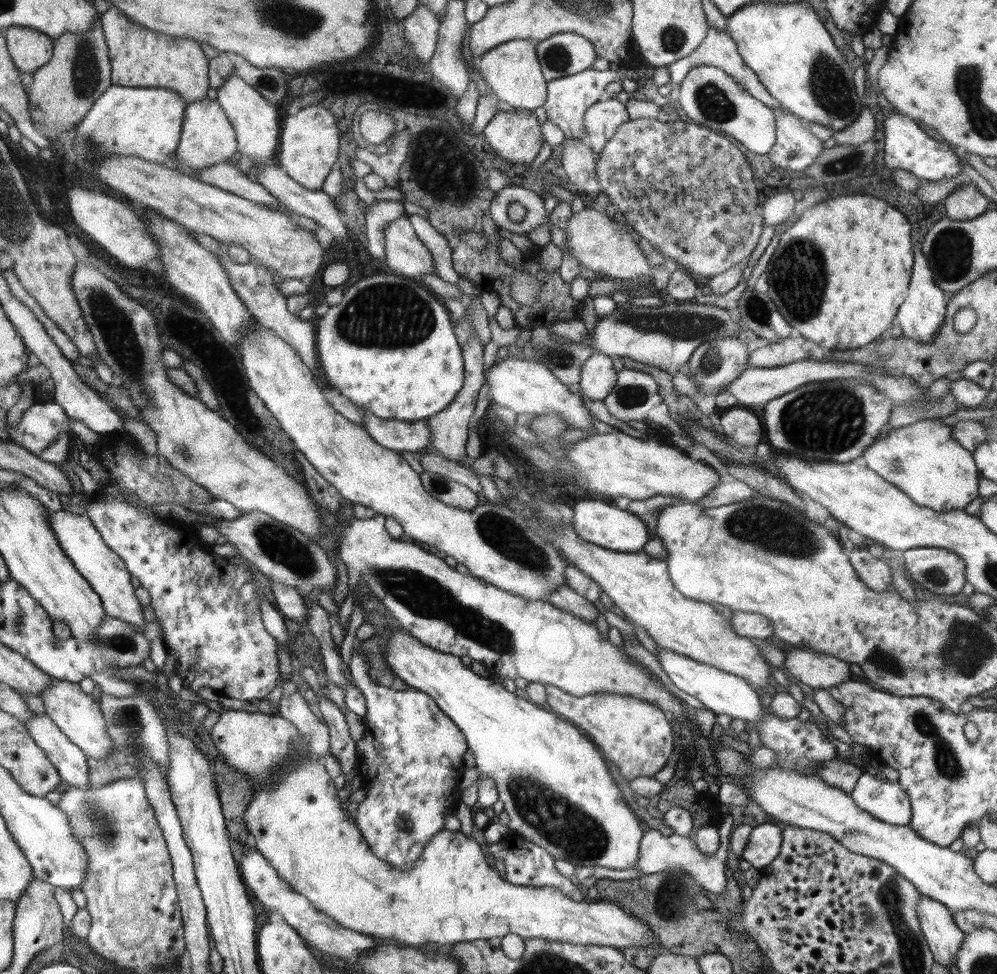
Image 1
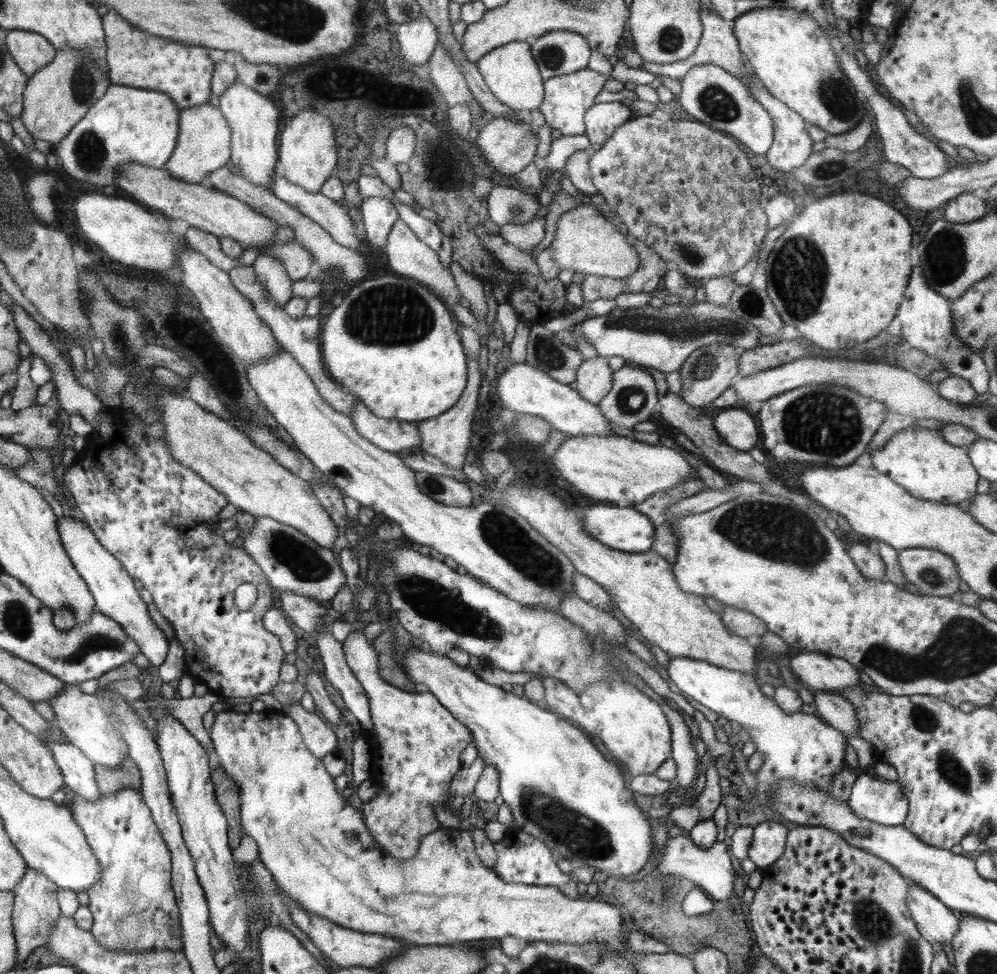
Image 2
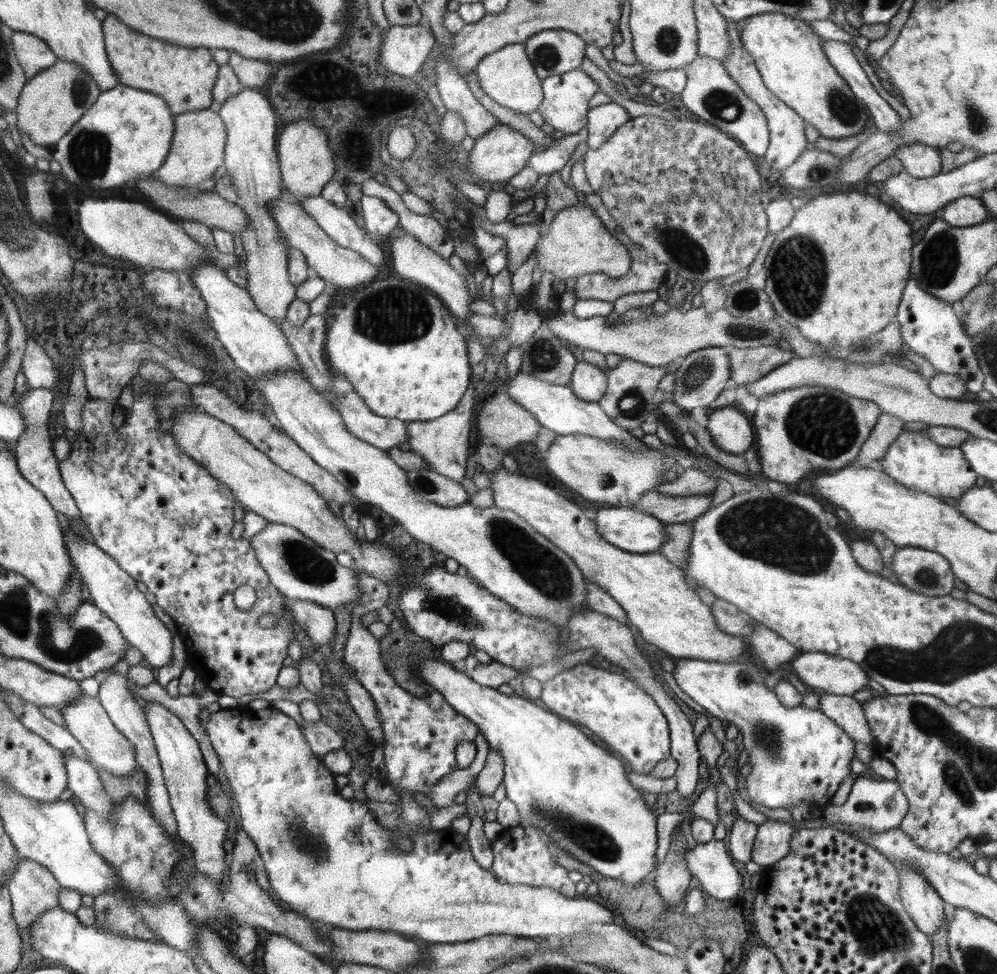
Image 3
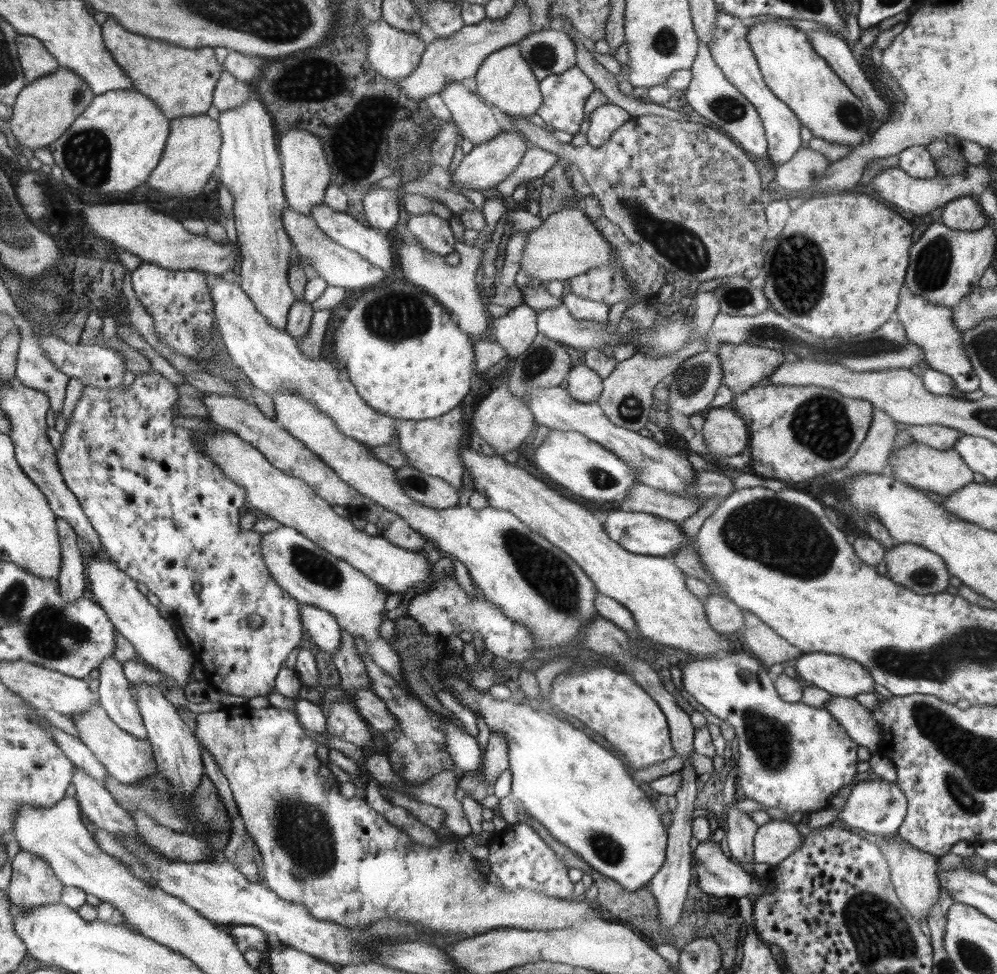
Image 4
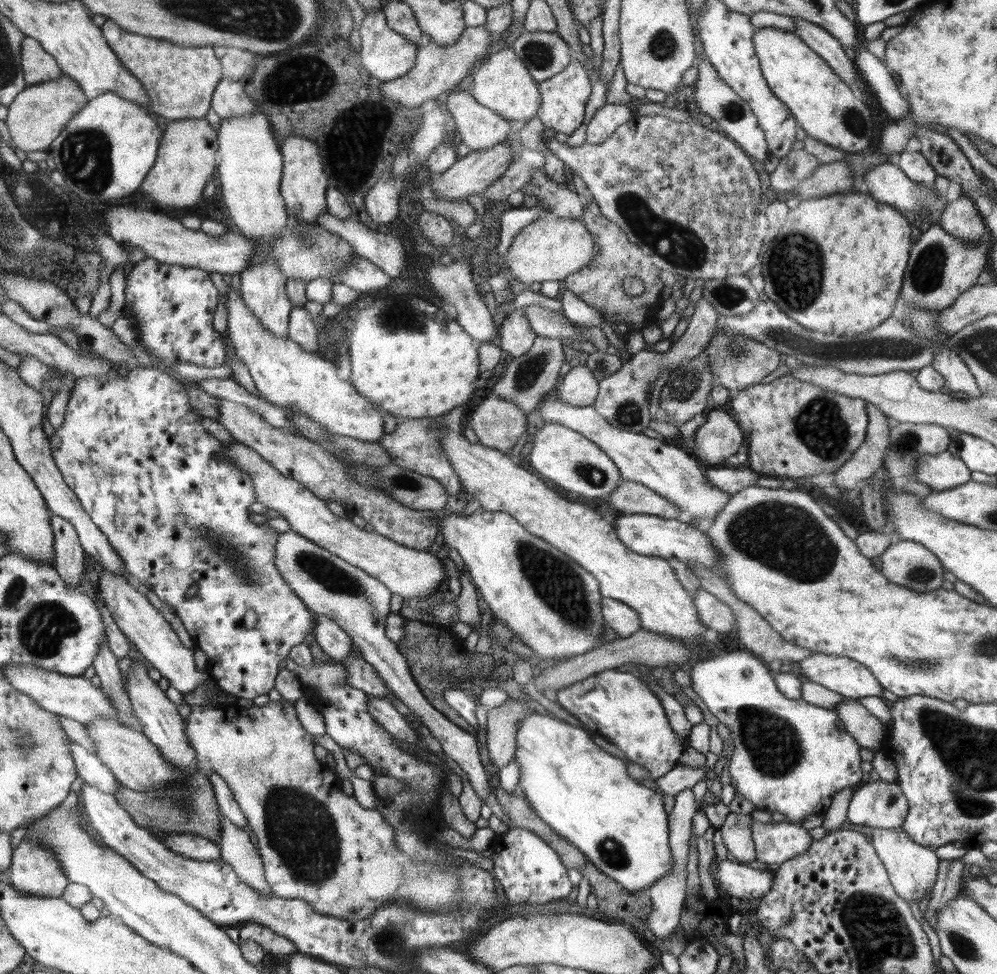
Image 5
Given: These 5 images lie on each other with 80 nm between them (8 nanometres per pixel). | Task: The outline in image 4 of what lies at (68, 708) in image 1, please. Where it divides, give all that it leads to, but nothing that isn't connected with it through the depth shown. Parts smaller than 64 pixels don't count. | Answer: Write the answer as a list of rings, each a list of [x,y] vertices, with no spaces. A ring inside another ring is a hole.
[[[100,706],[87,708],[82,714],[70,716],[75,724],[81,741],[95,754],[95,757],[105,766],[107,774],[113,776],[122,784],[134,784],[137,780],[156,775],[157,764],[153,757],[153,748],[148,740],[140,740],[130,732],[122,730],[107,715]]]

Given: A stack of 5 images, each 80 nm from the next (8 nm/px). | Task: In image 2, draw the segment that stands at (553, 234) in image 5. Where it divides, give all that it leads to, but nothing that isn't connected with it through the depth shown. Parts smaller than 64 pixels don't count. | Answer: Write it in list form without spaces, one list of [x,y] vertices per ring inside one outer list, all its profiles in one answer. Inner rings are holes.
[[[584,203],[565,212],[558,220],[554,240],[548,246],[552,248],[553,259],[560,270],[568,269],[584,275],[608,276],[615,279],[628,278],[639,267],[639,256],[618,228],[610,224],[606,217],[594,206]]]

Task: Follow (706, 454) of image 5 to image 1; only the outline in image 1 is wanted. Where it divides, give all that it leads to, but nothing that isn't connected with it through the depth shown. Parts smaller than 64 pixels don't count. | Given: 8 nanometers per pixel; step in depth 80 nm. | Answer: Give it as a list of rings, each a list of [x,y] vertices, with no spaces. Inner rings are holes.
[[[731,407],[719,418],[723,434],[736,445],[755,447],[764,436],[761,419],[747,407]]]

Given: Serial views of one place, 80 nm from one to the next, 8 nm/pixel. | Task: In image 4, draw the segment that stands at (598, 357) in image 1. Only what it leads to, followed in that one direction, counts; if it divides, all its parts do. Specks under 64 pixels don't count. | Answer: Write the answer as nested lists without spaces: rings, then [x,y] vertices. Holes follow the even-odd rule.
[[[574,366],[565,380],[568,396],[582,404],[596,403],[602,393],[602,379],[588,366]]]

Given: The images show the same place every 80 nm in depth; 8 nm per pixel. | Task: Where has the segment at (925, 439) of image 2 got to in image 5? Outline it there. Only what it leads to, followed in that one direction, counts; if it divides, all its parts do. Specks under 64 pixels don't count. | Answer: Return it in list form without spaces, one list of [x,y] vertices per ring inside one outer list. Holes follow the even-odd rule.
[[[947,450],[923,457],[918,460],[912,479],[933,490],[948,490],[971,479],[966,464]]]

